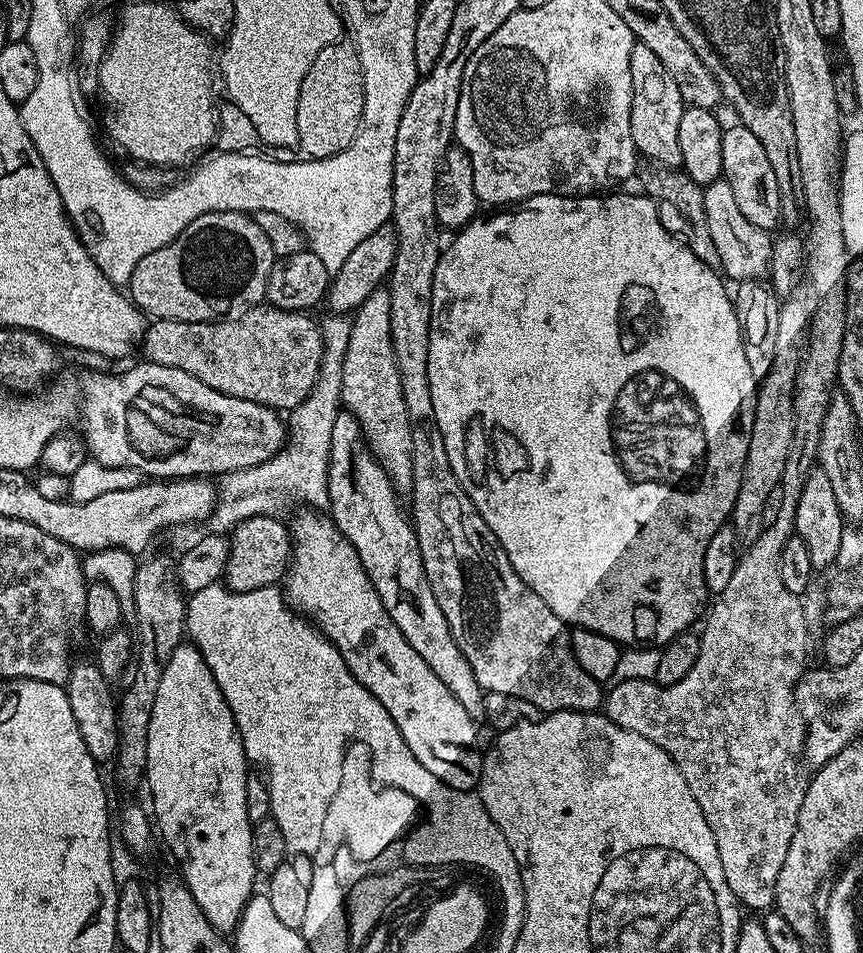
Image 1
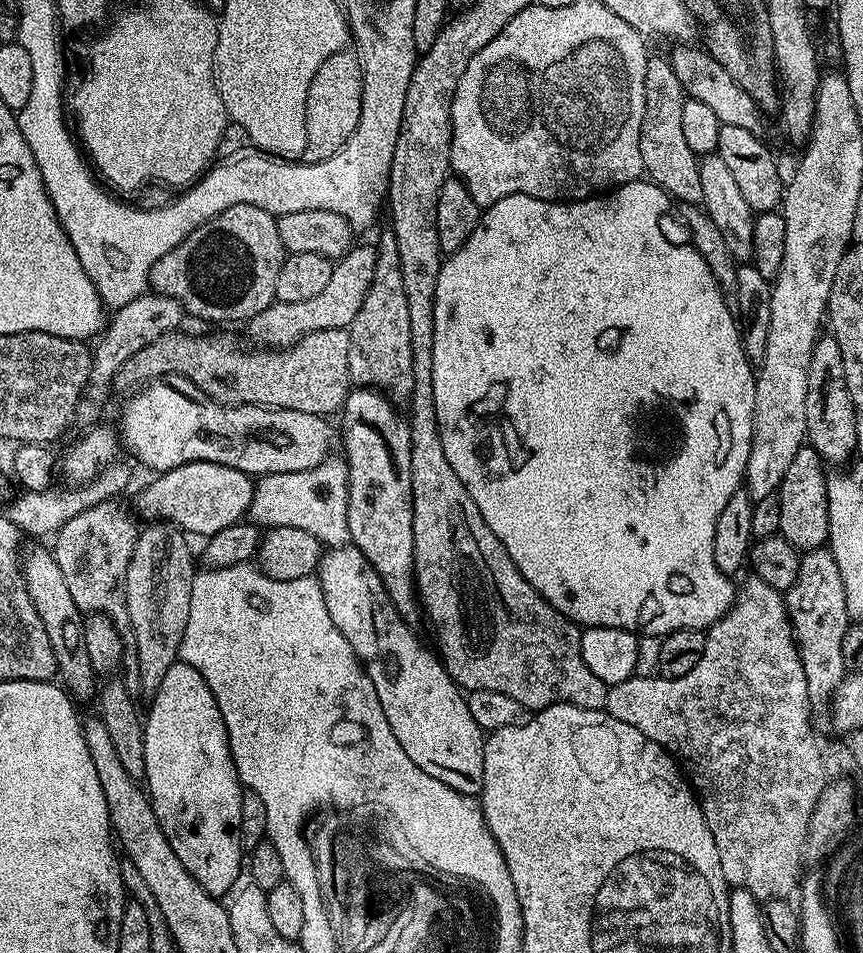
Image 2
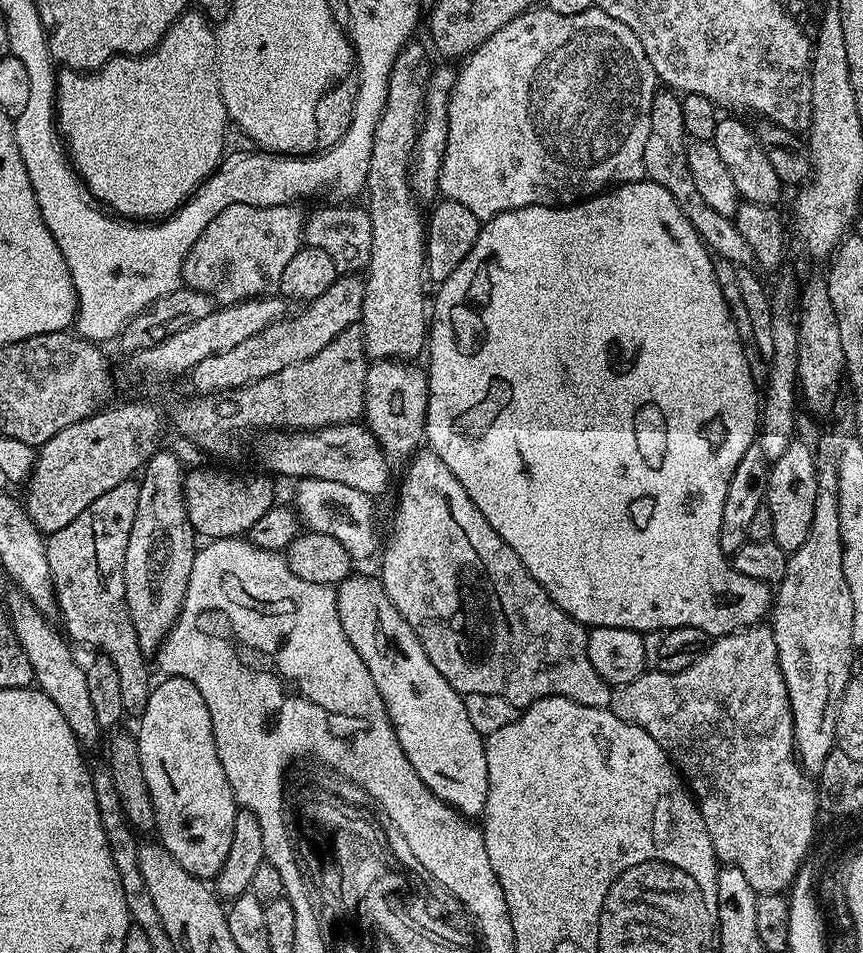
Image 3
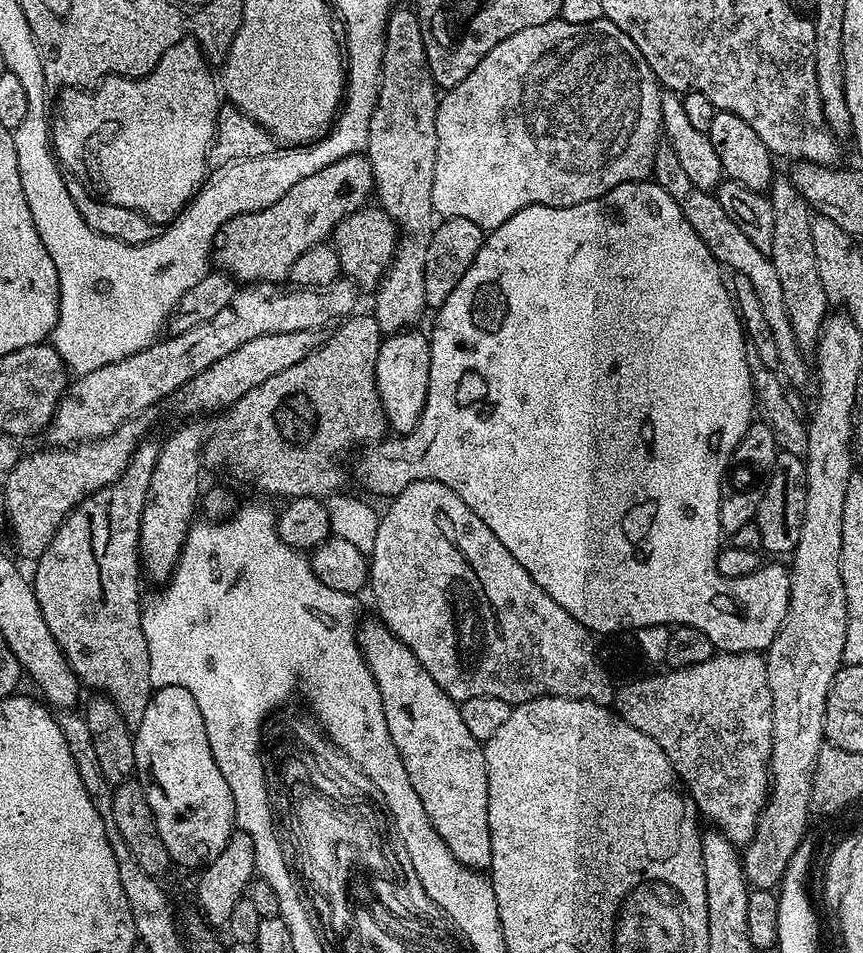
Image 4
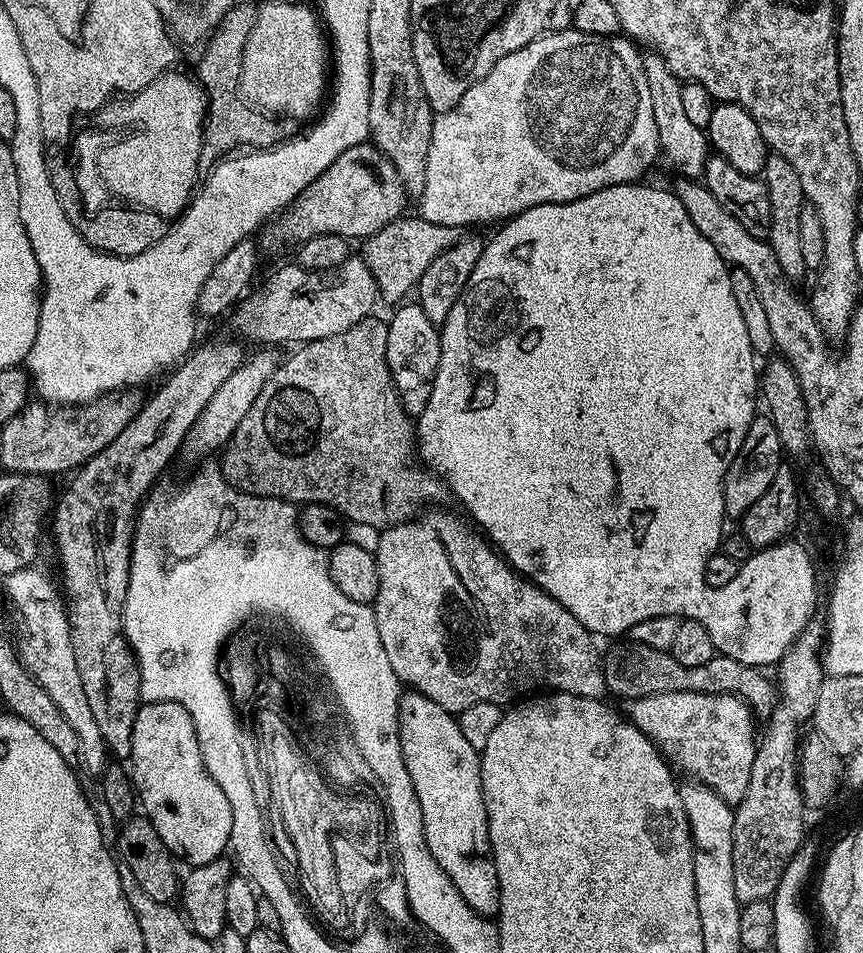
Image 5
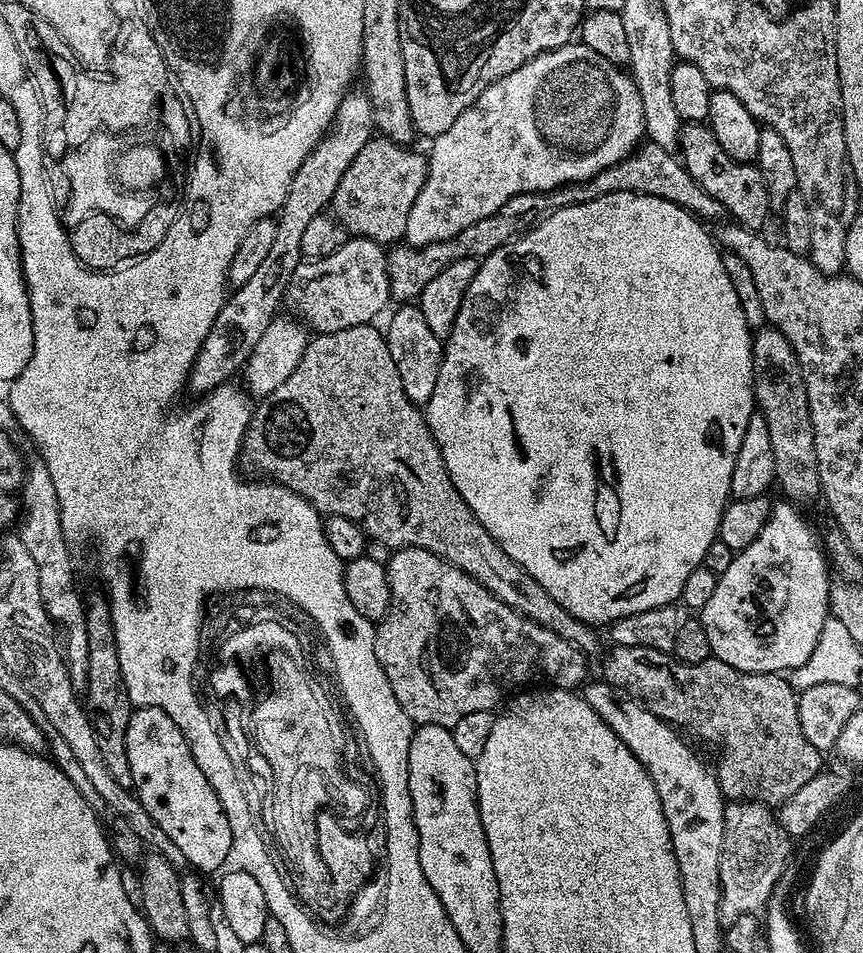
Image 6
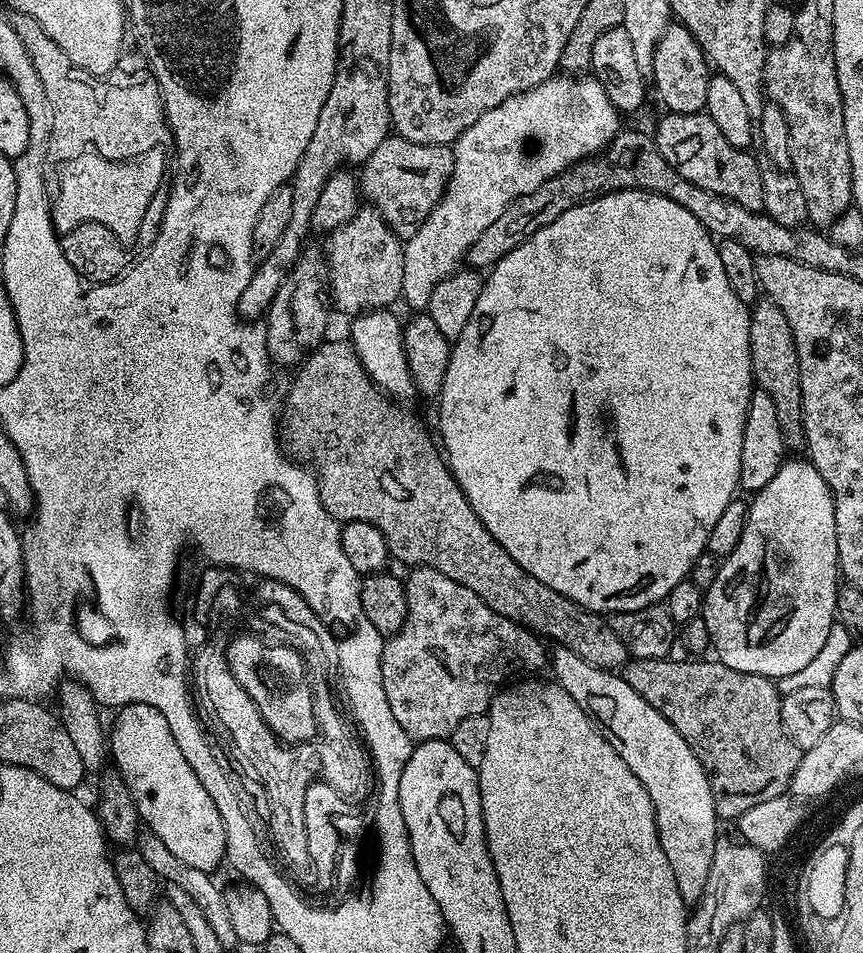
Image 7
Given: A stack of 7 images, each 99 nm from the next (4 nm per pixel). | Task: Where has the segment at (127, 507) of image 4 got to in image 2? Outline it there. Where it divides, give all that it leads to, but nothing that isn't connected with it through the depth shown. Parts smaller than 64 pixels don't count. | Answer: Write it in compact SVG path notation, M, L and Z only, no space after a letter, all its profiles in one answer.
M116 498L99 502L77 517L70 518L54 536L54 555L58 570L62 570L62 578L66 578L70 598L74 598L74 606L78 606L84 614L108 616L117 628L124 647L122 679L128 691L136 694L140 692L138 642L134 642L130 610L126 610L126 570L130 566L130 554L134 554L138 524L132 521L133 513L128 513L119 502Z

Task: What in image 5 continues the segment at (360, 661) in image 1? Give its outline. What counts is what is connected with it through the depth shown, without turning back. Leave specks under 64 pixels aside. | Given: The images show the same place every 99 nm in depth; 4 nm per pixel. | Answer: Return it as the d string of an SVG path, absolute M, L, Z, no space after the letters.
M405 691L398 705L400 753L422 810L424 837L430 854L475 912L491 917L499 907L500 891L488 837L484 789L480 787L480 757L462 738L457 717L420 692Z

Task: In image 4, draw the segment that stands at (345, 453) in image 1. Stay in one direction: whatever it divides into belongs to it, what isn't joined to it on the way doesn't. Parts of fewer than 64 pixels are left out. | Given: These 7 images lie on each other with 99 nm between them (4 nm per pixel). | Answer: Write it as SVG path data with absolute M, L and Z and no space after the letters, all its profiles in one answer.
M417 330L393 332L383 337L376 363L376 385L382 410L393 433L412 432L426 406L430 386L430 340Z

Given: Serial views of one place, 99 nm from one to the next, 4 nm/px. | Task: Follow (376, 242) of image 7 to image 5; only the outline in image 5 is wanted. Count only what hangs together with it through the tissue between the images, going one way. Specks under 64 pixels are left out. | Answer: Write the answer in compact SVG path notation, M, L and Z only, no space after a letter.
M349 258L346 262L342 262L338 266L334 266L330 270L322 270L321 272L308 272L301 268L295 262L284 264L260 289L249 291L247 295L240 300L234 308L231 309L230 317L232 316L232 324L236 327L235 335L243 338L245 341L257 340L257 345L260 346L281 346L280 344L292 343L292 346L299 346L301 344L309 344L311 340L321 340L322 338L334 338L334 334L342 334L342 330L350 330L350 326L354 326L359 320L369 319L372 308L372 303L377 303L378 293L376 290L376 283L372 277L372 272L366 266L366 262L362 258Z

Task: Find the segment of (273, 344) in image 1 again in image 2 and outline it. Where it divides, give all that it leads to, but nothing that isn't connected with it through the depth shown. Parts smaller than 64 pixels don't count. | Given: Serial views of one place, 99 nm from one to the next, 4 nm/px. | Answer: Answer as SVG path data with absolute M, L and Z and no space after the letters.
M347 328L320 330L302 338L293 348L252 351L256 352L243 352L228 336L187 336L184 330L162 334L121 366L114 388L117 393L128 394L161 378L183 376L219 404L257 404L263 408L302 410L325 418L343 409L350 391Z

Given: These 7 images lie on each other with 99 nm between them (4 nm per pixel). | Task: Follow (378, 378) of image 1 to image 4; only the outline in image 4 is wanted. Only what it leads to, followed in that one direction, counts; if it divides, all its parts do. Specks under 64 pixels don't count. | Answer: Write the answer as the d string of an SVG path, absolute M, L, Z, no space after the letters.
M393 7L386 34L384 35L384 53L382 54L382 74L378 102L374 106L374 114L370 118L370 138L366 155L372 167L374 196L379 207L395 222L399 236L396 242L396 254L392 265L384 271L380 284L374 290L376 301L370 308L371 315L380 324L381 333L402 332L413 327L412 324L423 312L426 312L426 250L430 246L430 238L434 227L432 210L432 183L434 182L434 162L438 150L436 137L436 106L438 89L430 74L430 66L426 62L426 46L422 42L422 30L411 7Z

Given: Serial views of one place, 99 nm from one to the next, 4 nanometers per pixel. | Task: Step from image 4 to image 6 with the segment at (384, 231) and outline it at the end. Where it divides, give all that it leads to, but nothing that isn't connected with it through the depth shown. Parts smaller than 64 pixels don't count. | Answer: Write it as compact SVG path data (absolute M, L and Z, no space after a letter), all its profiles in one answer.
M644 142L635 152L622 158L622 162L614 162L614 166L606 166L606 170L602 170L594 178L584 180L581 184L567 184L565 188L555 188L553 192L531 192L510 198L510 202L506 202L506 206L502 206L486 218L478 218L478 222L474 222L474 226L466 226L466 230L462 230L462 234L454 234L454 238L443 240L437 244L428 244L425 248L393 247L388 252L388 281L392 291L391 299L400 300L396 302L415 301L426 286L426 282L430 282L430 278L442 274L442 270L446 270L446 266L450 266L450 262L458 262L461 258L474 258L481 261L484 257L494 254L494 250L506 246L512 240L517 240L519 236L524 235L525 232L529 232L535 224L539 224L551 212L557 212L559 208L566 206L597 200L599 196L615 192L637 192L666 198L666 202L674 202L678 206L682 206L687 212L691 212L693 216L704 222L716 219L719 221L725 215L724 207L714 198L710 198L710 194L706 194L706 190L702 190L702 186L698 186L698 182L694 182L694 178L690 178L690 174L680 162L679 155L673 154L669 149L657 144Z

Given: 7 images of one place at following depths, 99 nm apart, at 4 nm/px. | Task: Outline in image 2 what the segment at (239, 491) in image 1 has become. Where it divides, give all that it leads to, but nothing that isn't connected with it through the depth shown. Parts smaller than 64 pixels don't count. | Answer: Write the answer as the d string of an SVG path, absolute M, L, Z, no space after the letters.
M329 458L310 470L259 477L252 490L248 516L251 523L265 529L294 526L294 530L306 530L306 534L314 534L321 545L347 545L352 538L348 525L347 463L343 459Z

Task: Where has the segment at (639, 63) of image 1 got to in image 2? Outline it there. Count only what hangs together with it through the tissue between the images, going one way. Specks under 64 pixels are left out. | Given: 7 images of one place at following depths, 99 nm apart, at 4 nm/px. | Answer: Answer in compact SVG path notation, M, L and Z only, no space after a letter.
M653 55L646 66L646 110L642 118L640 149L647 179L668 193L673 201L699 205L702 201L702 178L698 157L690 150L682 134L682 106L686 93L678 74L674 74L671 63Z

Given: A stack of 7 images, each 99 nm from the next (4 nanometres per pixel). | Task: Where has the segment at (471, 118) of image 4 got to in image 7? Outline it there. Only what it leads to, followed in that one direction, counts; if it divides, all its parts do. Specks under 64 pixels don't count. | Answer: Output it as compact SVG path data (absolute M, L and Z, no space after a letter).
M557 74L530 90L506 98L506 102L494 106L494 110L486 110L486 114L482 114L482 118L478 118L478 122L474 122L474 126L467 128L451 145L452 173L442 198L434 210L430 210L426 222L422 222L404 244L400 291L403 303L416 308L412 310L427 309L434 286L461 267L470 246L474 246L474 238L494 223L510 202L522 198L522 194L538 190L542 182L554 178L554 174L566 170L571 164L600 152L622 131L620 119L622 113L607 88L591 74Z

